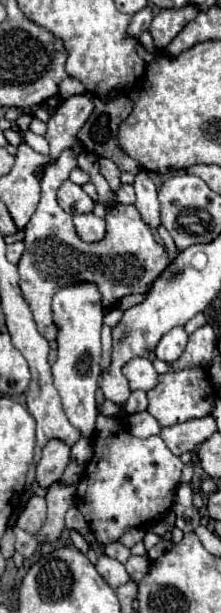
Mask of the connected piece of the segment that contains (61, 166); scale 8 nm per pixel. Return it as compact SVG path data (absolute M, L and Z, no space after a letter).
M67 149L55 163L45 169L41 179L41 201L29 225L25 227L25 251L19 261L21 297L29 305L37 329L47 341L53 341L57 337L51 299L59 289L79 283L95 283L101 293L101 305L105 309L111 309L125 295L145 293L169 265L165 247L155 239L155 233L139 219L139 211L135 211L133 205L105 208L106 229L103 241L85 243L79 239L79 235L75 235L73 215L65 213L57 203L57 189L63 181L69 179L73 167L77 167L77 157L71 153L71 149Z

